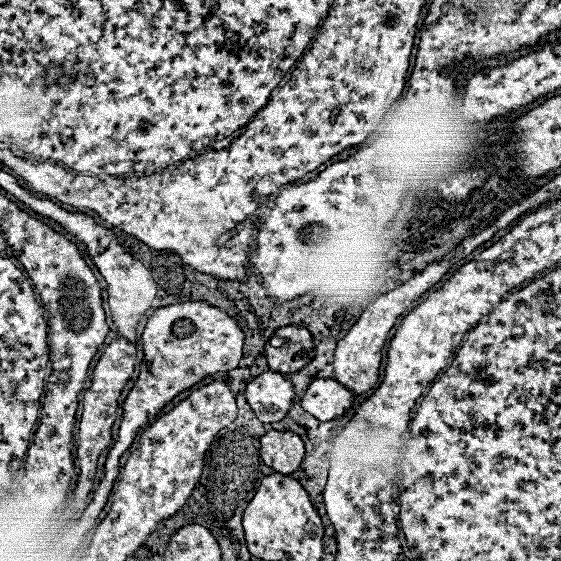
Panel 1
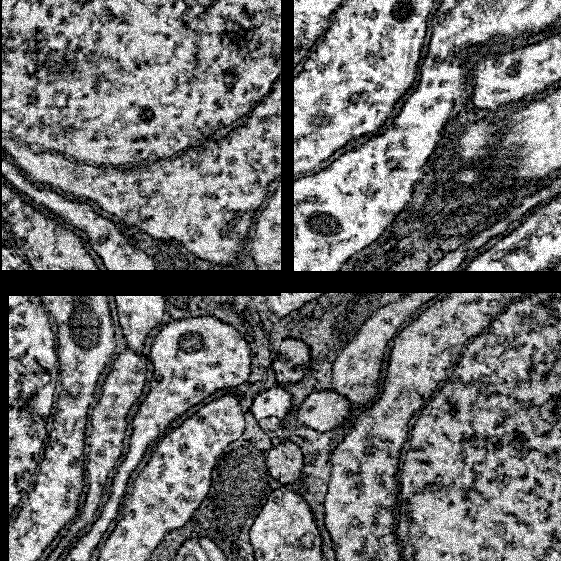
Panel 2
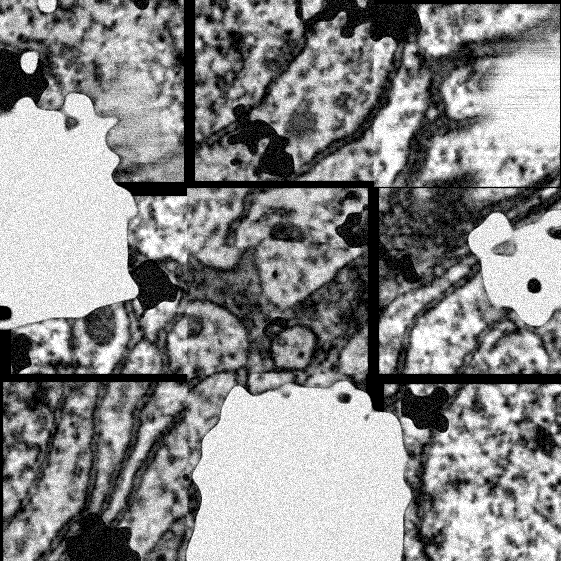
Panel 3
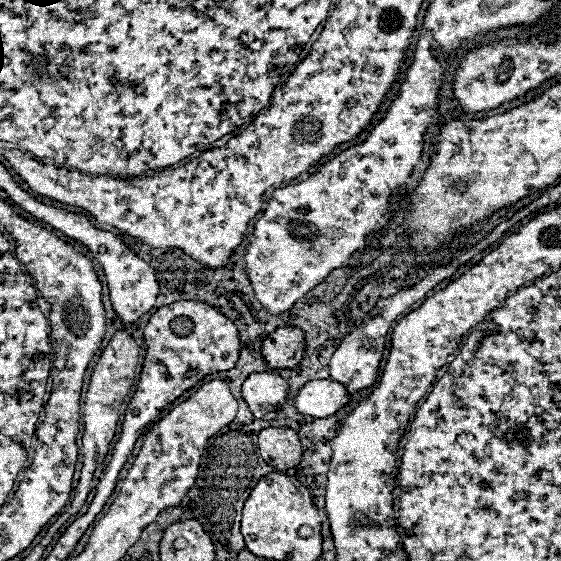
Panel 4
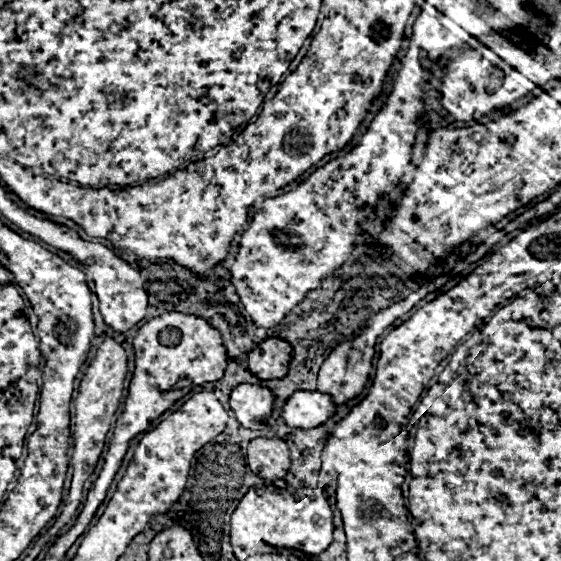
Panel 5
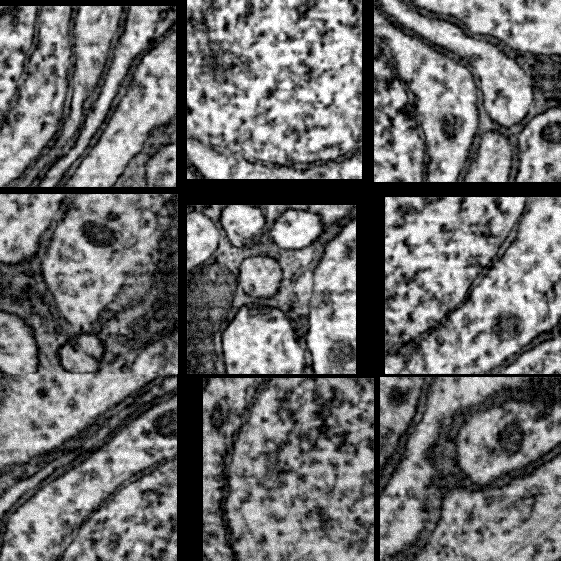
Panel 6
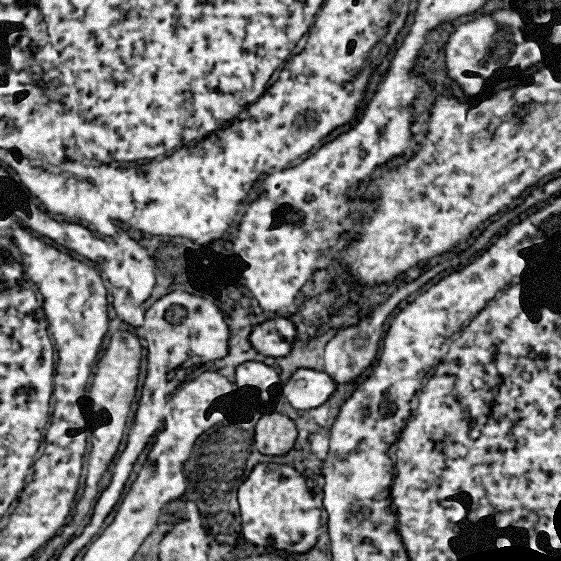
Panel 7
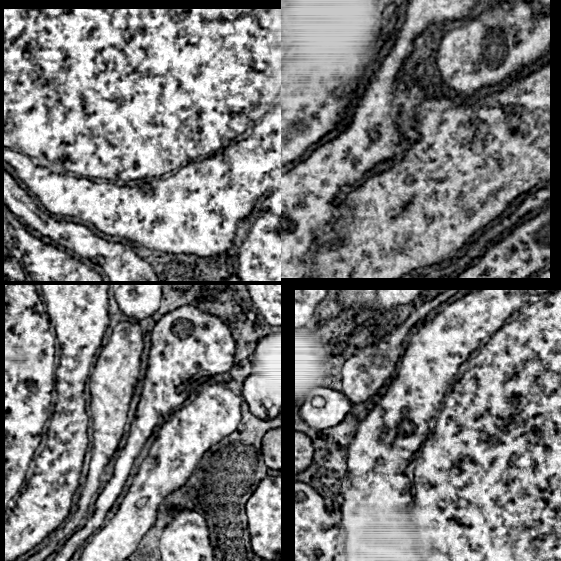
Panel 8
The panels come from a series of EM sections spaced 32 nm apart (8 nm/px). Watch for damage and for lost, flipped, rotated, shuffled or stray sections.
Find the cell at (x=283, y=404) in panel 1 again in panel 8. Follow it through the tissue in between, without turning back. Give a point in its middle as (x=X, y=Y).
(x=265, y=396)

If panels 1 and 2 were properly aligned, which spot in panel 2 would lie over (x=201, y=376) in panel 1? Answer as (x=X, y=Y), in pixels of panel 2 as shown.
(x=210, y=391)

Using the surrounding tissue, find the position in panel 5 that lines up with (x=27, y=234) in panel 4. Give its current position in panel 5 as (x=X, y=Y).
(x=16, y=245)

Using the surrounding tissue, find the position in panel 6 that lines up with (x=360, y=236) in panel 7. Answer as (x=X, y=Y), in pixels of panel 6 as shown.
(x=166, y=253)

